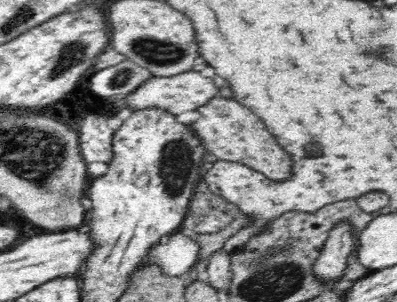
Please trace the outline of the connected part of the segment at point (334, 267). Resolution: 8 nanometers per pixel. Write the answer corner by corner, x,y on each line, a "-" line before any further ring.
347,220
333,225
329,238
324,242
323,250
313,266
314,275
321,282
331,282
343,276
347,258
356,246
354,230

